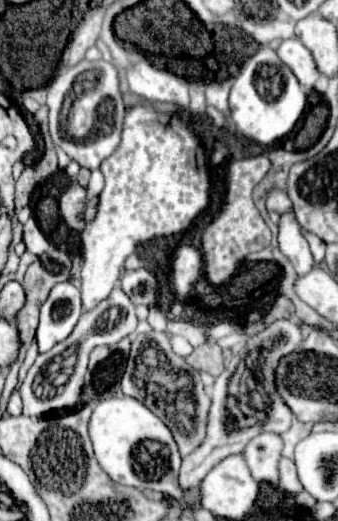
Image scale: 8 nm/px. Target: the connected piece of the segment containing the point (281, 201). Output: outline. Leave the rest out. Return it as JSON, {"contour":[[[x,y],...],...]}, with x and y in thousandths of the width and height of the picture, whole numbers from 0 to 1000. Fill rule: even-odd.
{"contour":[[[802,365],[802,369],[790,372],[790,399],[808,403],[808,407],[820,407],[820,411],[855,411],[855,407],[867,403],[861,384],[855,384],[849,372],[831,369],[831,365]]]}

